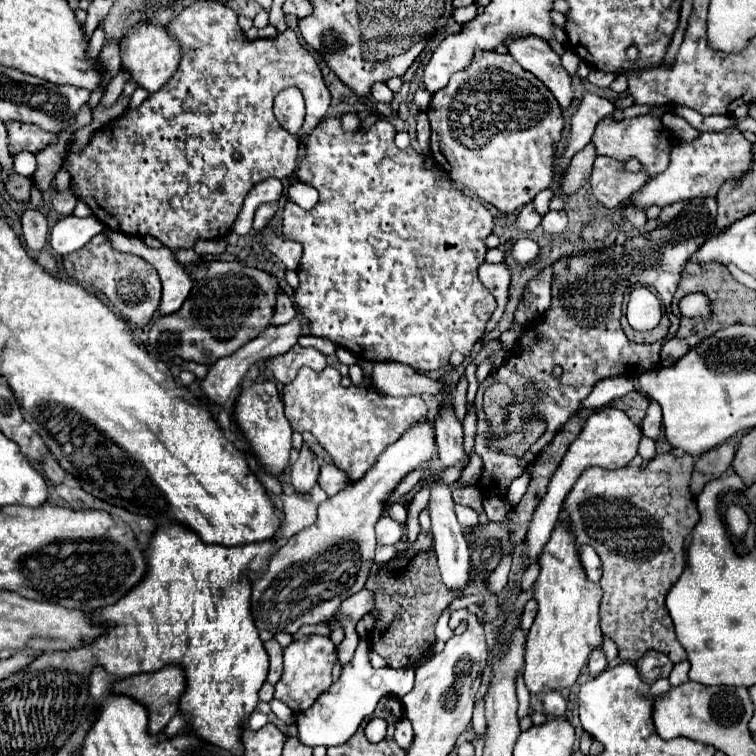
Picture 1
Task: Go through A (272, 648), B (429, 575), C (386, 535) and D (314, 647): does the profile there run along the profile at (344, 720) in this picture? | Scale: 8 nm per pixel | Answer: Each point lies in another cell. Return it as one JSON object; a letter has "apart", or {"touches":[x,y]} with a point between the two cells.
{"A":"apart","B":{"touches":[400,668]},"C":"apart","D":{"touches":[316,698]}}

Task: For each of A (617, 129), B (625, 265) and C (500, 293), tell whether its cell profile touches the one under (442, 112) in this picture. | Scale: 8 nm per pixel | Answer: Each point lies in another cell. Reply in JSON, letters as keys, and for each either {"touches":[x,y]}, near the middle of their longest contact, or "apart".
{"A":"apart","B":"apart","C":"apart"}

